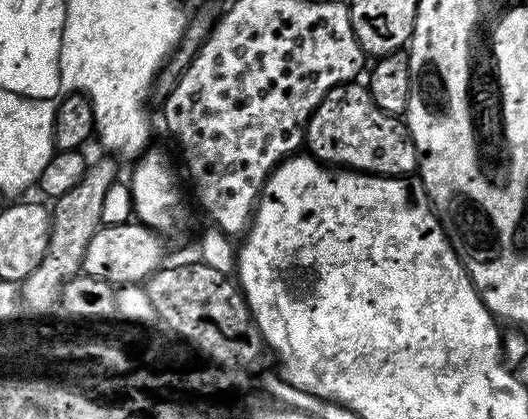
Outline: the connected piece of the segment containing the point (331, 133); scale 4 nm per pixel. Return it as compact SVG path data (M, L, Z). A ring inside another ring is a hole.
M333 89L321 99L312 118L306 124L308 147L317 160L343 165L360 173L407 176L418 167L416 147L412 144L407 126L389 112L380 110L363 90L352 91L340 99ZM329 159L329 160L328 160Z

